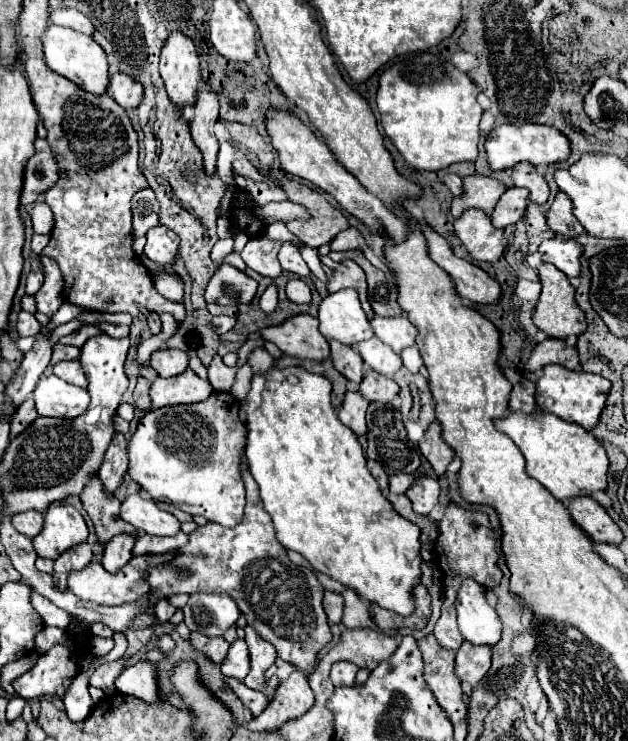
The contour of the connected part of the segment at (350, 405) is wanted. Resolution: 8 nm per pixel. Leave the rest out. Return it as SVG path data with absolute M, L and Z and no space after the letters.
M346 392L344 402L338 410L340 422L352 428L356 434L364 434L366 432L366 408L368 408L368 400L360 392Z

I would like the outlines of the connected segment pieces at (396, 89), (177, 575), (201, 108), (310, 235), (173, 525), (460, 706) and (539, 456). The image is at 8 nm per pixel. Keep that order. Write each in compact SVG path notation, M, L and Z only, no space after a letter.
M420 52L414 56L408 56L400 62L394 62L382 76L380 76L380 88L376 94L376 106L380 112L382 128L386 136L394 142L398 152L404 156L404 160L416 168L416 170L442 170L450 164L464 162L464 160L476 160L478 156L478 142L480 142L480 118L482 108L476 100L480 94L478 86L468 78L466 72L460 72L450 62L438 58L430 52Z
M244 458L242 464L248 498L242 522L236 528L224 528L216 522L198 526L190 534L188 544L180 550L182 558L162 568L152 568L148 582L160 598L194 592L228 594L236 600L248 624L276 646L278 656L310 678L318 666L318 652L332 640L328 618L322 608L324 588L310 570L290 564L286 550L276 540L272 518L264 510L258 484L248 472L248 462Z
M202 86L202 90L198 92L198 102L194 106L194 120L190 124L190 132L194 144L202 152L204 158L202 168L208 176L214 174L218 158L218 140L214 136L214 124L218 122L218 112L220 112L218 94L208 86Z
M282 178L274 180L288 196L290 202L300 204L308 210L310 220L288 220L288 230L306 246L320 248L322 244L328 244L334 240L334 236L342 230L346 230L350 224L346 216L334 208L318 190L300 184L298 180Z
M130 494L122 502L120 516L136 530L144 530L154 536L174 536L180 530L180 522L166 510L160 510L156 502L142 494Z
M434 634L420 638L420 652L424 660L424 678L430 690L446 710L452 724L458 724L460 718L466 716L466 704L460 680L454 674L454 652L442 648Z
M510 412L496 422L496 428L512 438L526 460L526 474L538 480L554 498L570 500L576 496L590 496L608 486L608 456L604 446L582 426L564 422L546 412L518 414Z

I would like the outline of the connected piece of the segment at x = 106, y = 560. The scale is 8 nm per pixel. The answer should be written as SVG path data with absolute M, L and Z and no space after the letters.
M118 534L114 536L104 550L104 558L102 558L102 566L108 572L118 572L118 568L126 566L128 560L132 558L132 546L134 546L136 538L132 534Z

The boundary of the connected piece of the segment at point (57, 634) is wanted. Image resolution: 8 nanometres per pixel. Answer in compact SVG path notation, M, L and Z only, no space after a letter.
M46 626L46 628L36 636L36 650L38 650L40 654L44 654L46 650L50 650L50 648L54 648L56 644L64 642L64 636L66 636L64 630Z

